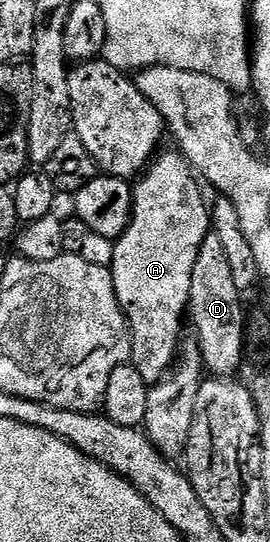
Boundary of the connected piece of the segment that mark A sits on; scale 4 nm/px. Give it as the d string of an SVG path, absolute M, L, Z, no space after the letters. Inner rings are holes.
M159 153L149 169L137 179L133 187L134 216L124 236L114 242L112 273L118 303L126 314L126 323L130 325L130 357L136 372L140 372L148 384L157 382L174 365L174 360L180 353L180 343L184 338L182 320L184 324L188 314L192 272L206 235L212 230L211 207L208 202L206 206L202 199L203 187L199 179L181 153L173 153Z

